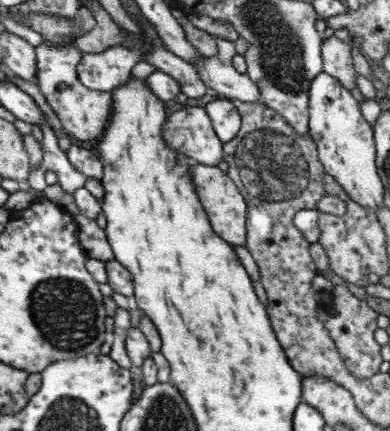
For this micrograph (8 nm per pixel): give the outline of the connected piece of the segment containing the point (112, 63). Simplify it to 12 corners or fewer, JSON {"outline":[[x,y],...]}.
{"outline":[[117,45],[83,54],[78,80],[95,92],[126,83],[151,48]]}

